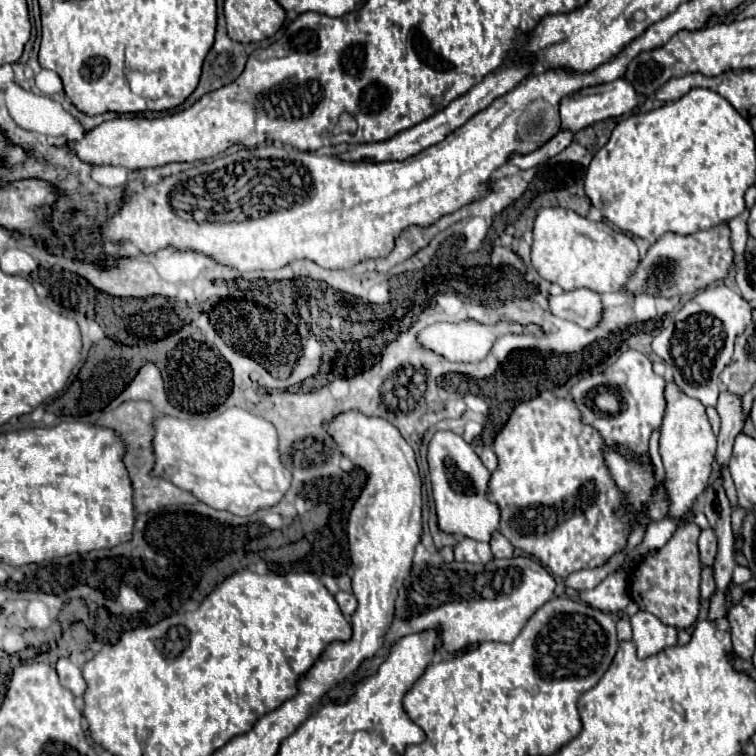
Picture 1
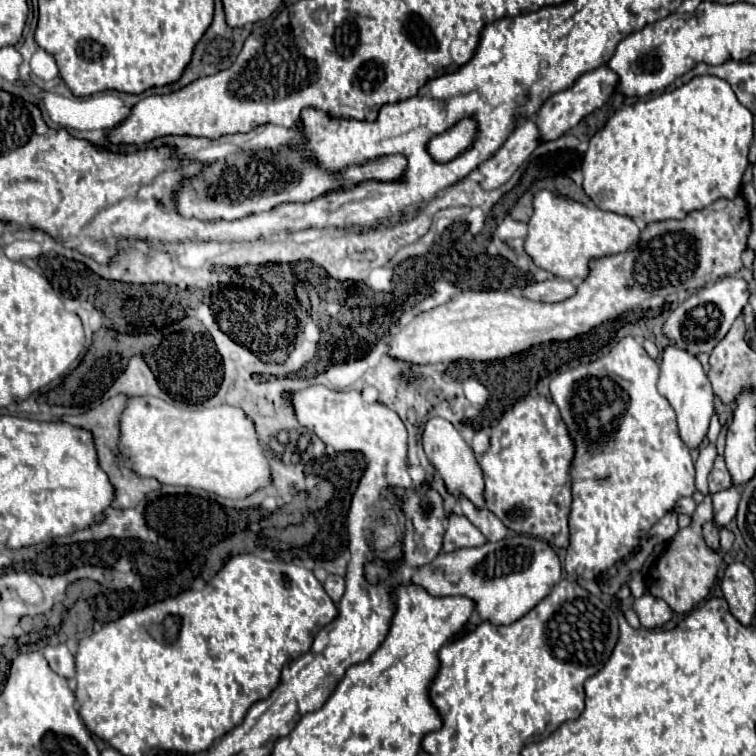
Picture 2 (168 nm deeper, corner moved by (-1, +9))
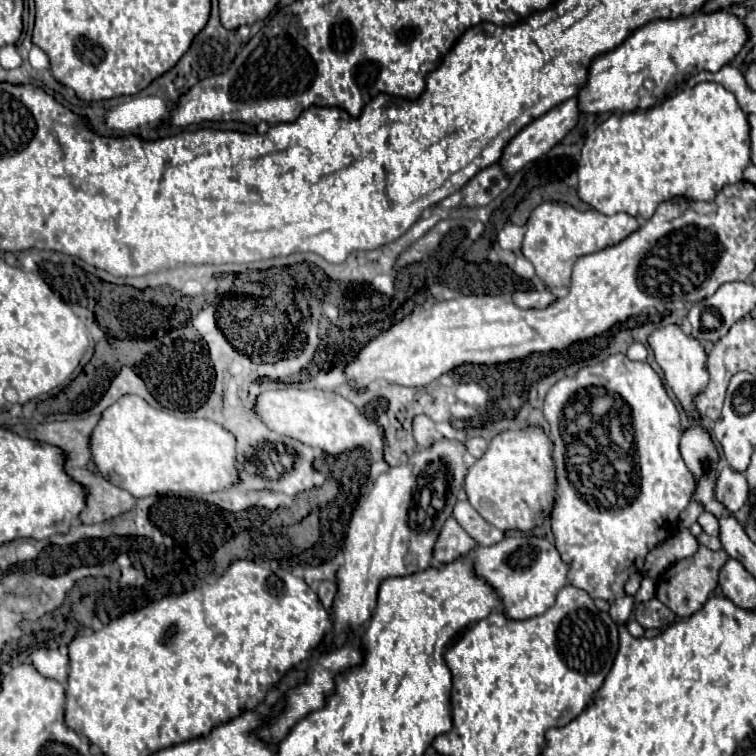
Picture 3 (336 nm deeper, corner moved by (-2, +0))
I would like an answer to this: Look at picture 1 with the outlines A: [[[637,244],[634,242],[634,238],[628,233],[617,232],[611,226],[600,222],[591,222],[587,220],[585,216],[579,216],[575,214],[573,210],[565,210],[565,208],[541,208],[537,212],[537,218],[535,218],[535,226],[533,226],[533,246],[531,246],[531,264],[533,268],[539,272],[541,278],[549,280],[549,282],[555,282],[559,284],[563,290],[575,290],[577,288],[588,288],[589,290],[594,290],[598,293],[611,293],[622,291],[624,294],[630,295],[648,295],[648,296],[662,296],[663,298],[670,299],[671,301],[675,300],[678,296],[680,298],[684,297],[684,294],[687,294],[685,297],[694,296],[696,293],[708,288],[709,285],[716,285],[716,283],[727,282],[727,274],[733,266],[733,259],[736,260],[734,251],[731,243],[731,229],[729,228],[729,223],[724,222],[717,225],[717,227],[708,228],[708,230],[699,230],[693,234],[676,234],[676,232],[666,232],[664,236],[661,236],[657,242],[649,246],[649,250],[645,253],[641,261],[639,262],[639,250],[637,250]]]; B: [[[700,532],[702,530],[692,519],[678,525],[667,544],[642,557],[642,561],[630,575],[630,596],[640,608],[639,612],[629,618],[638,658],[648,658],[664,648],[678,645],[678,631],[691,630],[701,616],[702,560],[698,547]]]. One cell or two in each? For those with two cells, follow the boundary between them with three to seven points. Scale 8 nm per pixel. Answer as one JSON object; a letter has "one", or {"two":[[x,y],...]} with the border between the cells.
{"A":{"two":[[639,262],[622,284],[620,290]]},"B":{"two":[[639,609],[650,611],[677,631]]}}

